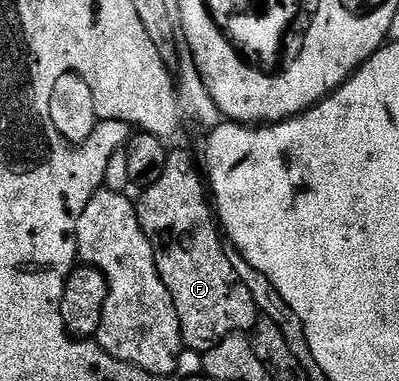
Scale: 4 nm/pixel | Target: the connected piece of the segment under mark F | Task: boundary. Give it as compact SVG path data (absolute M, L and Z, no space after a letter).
M173 149L167 159L167 167L163 171L163 179L159 179L159 183L154 185L144 186L141 198L136 198L135 204L137 207L137 218L139 223L143 227L143 231L147 235L147 239L153 244L153 254L155 255L155 263L157 264L157 270L159 275L163 279L163 283L167 287L167 291L171 295L171 299L175 303L175 311L177 312L177 318L179 319L179 327L181 328L181 340L186 350L194 349L197 355L204 355L207 351L211 351L220 343L223 339L232 337L234 335L245 335L252 330L253 326L257 324L259 320L259 310L255 299L251 295L251 291L247 291L247 287L239 279L239 275L235 271L233 266L233 257L230 254L225 254L226 242L223 240L222 230L219 228L219 221L215 216L214 206L211 204L210 194L207 192L207 181L203 176L202 166L188 153L185 149Z

